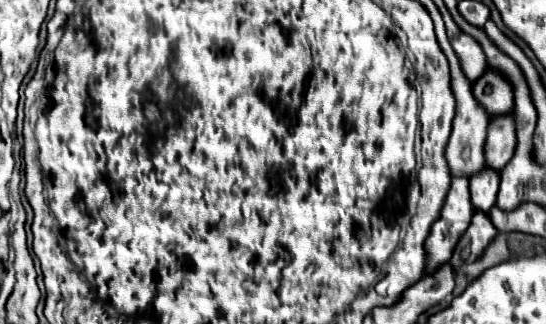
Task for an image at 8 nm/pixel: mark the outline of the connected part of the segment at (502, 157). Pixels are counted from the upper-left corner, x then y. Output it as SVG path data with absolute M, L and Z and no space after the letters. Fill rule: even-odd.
M513 114L493 116L487 136L487 148L485 148L485 164L495 170L501 170L515 152L515 140L517 140L517 132L515 132Z

